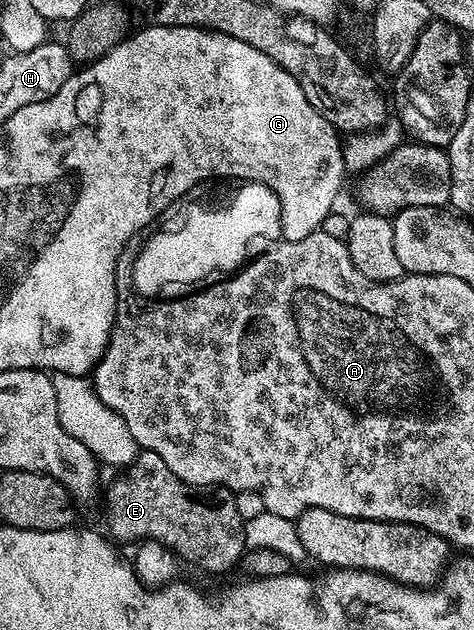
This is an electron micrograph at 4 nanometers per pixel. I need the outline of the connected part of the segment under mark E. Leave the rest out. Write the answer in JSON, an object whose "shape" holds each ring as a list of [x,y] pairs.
{"shape":[[[144,451],[138,452],[135,460],[130,465],[124,466],[122,473],[125,474],[110,483],[109,498],[105,501],[105,517],[109,520],[110,529],[108,532],[118,542],[157,541],[186,566],[194,565],[205,573],[227,572],[240,559],[241,552],[246,552],[243,514],[237,510],[238,498],[230,490],[224,487],[209,487],[202,491],[198,486],[189,485],[175,476],[171,467],[167,467],[163,459],[159,459],[159,455]]]}

